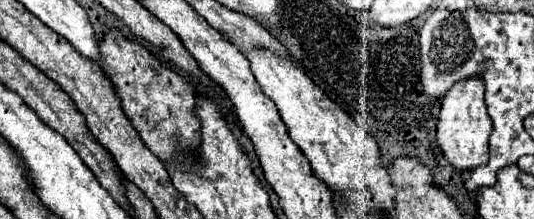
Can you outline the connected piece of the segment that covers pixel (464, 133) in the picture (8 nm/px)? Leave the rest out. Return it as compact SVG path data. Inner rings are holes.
M467 78L463 82L457 82L447 96L441 102L441 114L437 122L437 142L445 156L445 160L457 170L473 170L481 164L487 164L489 158L489 134L493 132L491 118L485 108L483 100L485 86L479 82L479 78Z

